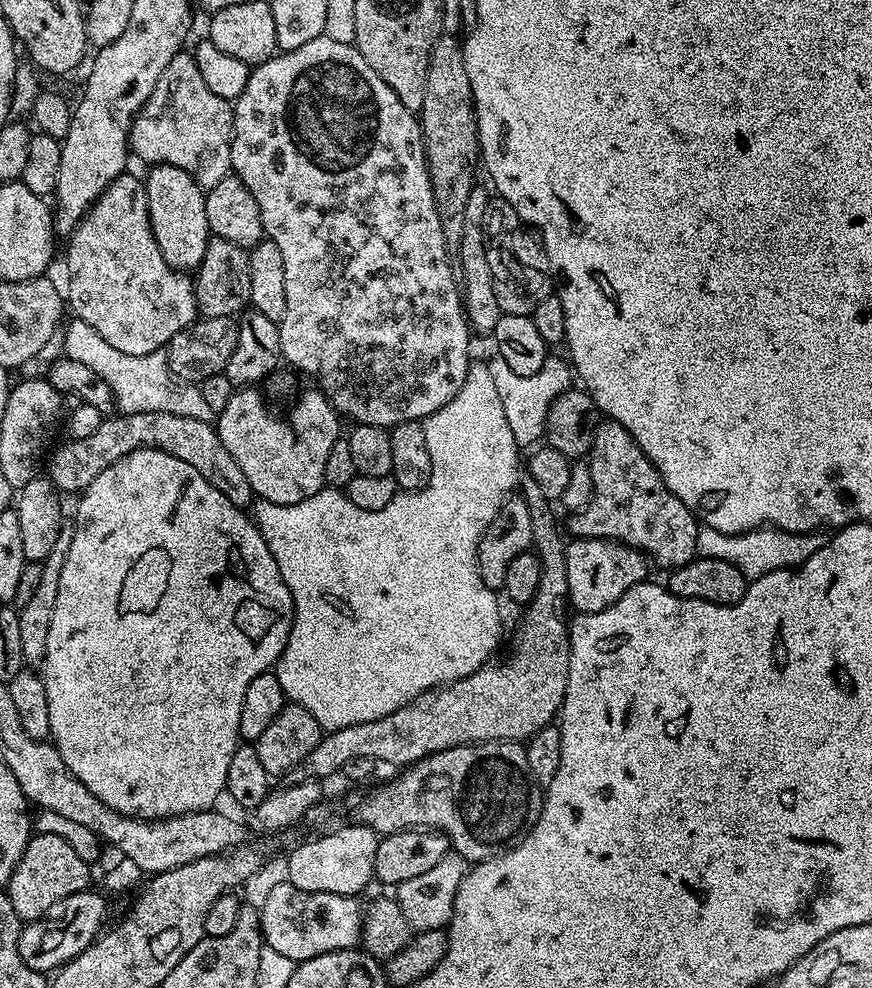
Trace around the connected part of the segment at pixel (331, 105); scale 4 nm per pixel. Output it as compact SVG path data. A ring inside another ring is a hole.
M325 35L314 38L314 42L306 42L306 46L298 46L296 50L280 52L270 57L266 62L255 65L249 71L246 90L242 90L242 94L234 102L232 110L230 162L232 163L232 172L244 183L246 190L250 190L250 194L254 194L254 202L258 202L258 214L262 214L265 237L272 240L274 246L278 246L278 250L282 254L282 263L286 269L286 314L278 321L280 326L280 354L283 363L285 365L293 364L298 371L305 372L308 376L313 376L320 383L317 384L319 391L324 393L324 397L331 402L337 413L344 418L349 416L352 422L356 424L369 424L370 426L391 430L402 422L410 422L411 420L422 422L430 414L442 410L442 406L446 406L446 402L450 402L450 398L454 398L454 394L458 394L458 390L468 373L470 363L468 336L470 337L470 329L468 318L464 314L462 292L458 287L458 278L451 272L452 260L447 254L446 238L442 234L442 223L439 222L438 214L436 213L434 190L428 173L427 158L424 156L423 130L420 127L419 119L414 113L406 110L406 106L402 106L402 102L398 102L398 94L394 94L394 90L390 90L390 86L386 86L386 82L382 82L382 78L378 78L378 74L374 74L374 70L370 70L370 62L366 62L366 58L362 58L362 54L353 45L334 42L334 38Z

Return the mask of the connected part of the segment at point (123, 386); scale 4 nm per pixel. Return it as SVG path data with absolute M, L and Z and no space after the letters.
M75 318L69 319L62 328L63 355L74 362L82 362L89 370L94 370L116 399L116 407L123 414L142 414L143 412L165 412L166 414L182 414L182 418L198 418L198 422L212 424L218 413L210 410L210 406L202 398L199 387L177 380L168 369L168 353L161 350L135 356L122 354L122 350L114 350L94 326Z

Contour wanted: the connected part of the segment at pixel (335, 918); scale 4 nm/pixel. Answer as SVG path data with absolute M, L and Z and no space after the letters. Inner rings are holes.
M281 882L276 884L264 896L264 904L260 909L260 930L264 933L267 947L278 950L278 954L286 954L294 961L309 960L318 954L326 954L343 948L355 948L362 940L362 904L355 896L339 896L338 894L322 894L298 890L294 885Z

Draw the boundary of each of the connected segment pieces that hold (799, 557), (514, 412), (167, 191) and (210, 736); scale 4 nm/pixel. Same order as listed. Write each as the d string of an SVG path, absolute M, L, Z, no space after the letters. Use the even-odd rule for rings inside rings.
M771 526L751 528L749 532L738 534L722 534L713 528L701 527L696 533L696 550L699 555L706 558L722 558L722 562L730 562L730 566L738 566L738 570L742 570L742 574L749 582L762 578L766 574L774 574L774 570L798 567L824 543L826 543L826 536L820 530L787 532Z
M552 354L542 366L542 370L538 370L538 374L523 376L514 374L514 370L510 370L510 366L506 366L500 356L493 355L491 359L487 361L490 378L494 378L494 387L498 390L499 400L502 401L502 411L506 413L510 434L514 434L517 444L521 446L532 443L535 445L535 440L544 436L544 423L550 406L556 401L556 397L567 392L573 383L573 369L565 361L564 365L556 354Z
M158 164L147 169L148 176L144 180L144 189L148 195L148 213L150 214L150 226L154 234L154 242L158 242L158 250L162 250L162 258L176 272L191 273L200 267L210 233L206 222L206 192L200 183L186 170L178 170L178 166Z
M139 448L114 462L114 466L106 466L94 482L85 488L79 497L80 505L76 508L76 520L74 519L74 538L70 542L70 550L66 554L66 566L62 566L62 578L58 578L58 602L54 602L54 618L50 618L50 638L46 638L46 654L42 665L42 675L46 686L46 703L50 705L50 730L52 731L50 740L56 745L58 754L62 754L62 762L98 798L106 804L108 808L113 808L118 814L123 816L133 816L139 820L164 820L168 816L181 816L187 812L203 812L211 809L212 804L226 789L226 770L230 770L230 758L234 758L236 745L241 743L240 731L238 730L238 718L242 718L242 698L246 698L246 689L250 682L258 678L258 674L275 669L276 662L284 652L284 647L288 641L288 635L292 629L292 621L296 614L296 607L292 601L292 591L286 586L282 574L277 572L274 558L268 554L268 544L260 533L259 527L251 515L245 509L234 506L226 494L214 490L190 462L182 462L182 458L174 458L157 448Z

